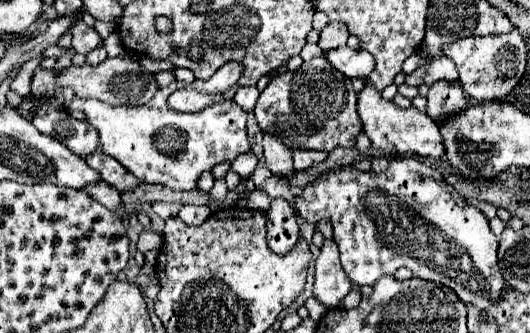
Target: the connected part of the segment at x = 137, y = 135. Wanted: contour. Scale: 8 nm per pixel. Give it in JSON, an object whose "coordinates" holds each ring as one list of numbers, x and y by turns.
{"coordinates":[[74,98,70,110,80,110,86,114,90,124,100,132,100,148,104,154,116,158,128,172,132,172,142,184,162,184,172,190,194,190,202,172,212,170,220,162,232,162,238,154,250,150,246,136,246,110,240,108,234,100,214,104,202,112,182,114,168,108,164,98,152,98,144,106,110,106,100,100,82,100]]}

